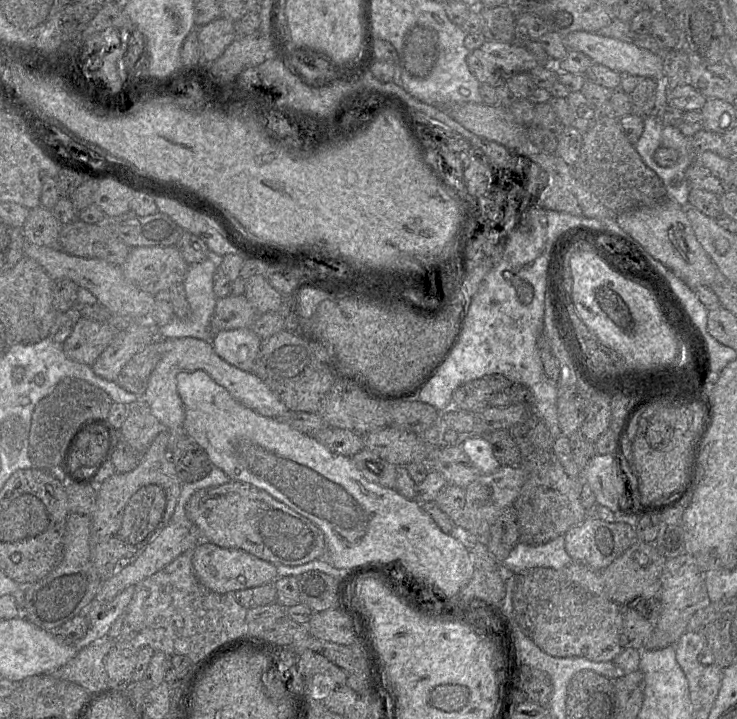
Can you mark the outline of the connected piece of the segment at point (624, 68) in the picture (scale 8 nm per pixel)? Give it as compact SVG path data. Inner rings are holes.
M576 31L565 36L570 51L579 51L587 55L593 63L606 66L620 74L643 76L657 81L665 80L665 61L659 56L635 44L596 33Z

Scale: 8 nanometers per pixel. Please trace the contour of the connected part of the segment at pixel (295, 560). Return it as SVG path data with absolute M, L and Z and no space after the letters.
M229 481L196 491L186 504L186 514L199 533L200 541L207 540L220 547L241 549L276 566L297 566L326 557L326 539L320 528L265 490L246 482Z

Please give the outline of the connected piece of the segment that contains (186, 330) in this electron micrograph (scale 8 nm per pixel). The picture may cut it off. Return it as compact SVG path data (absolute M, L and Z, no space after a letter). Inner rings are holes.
M213 256L203 262L189 265L183 286L191 308L191 316L188 320L180 320L174 316L167 325L155 328L157 338L211 340L211 318L218 300L213 290L216 268L217 259Z

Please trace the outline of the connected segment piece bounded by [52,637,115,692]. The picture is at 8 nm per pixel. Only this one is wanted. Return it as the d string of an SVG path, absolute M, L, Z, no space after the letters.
M103 637L93 641L77 652L65 665L52 672L53 676L76 683L88 692L108 686L104 658L115 640Z

